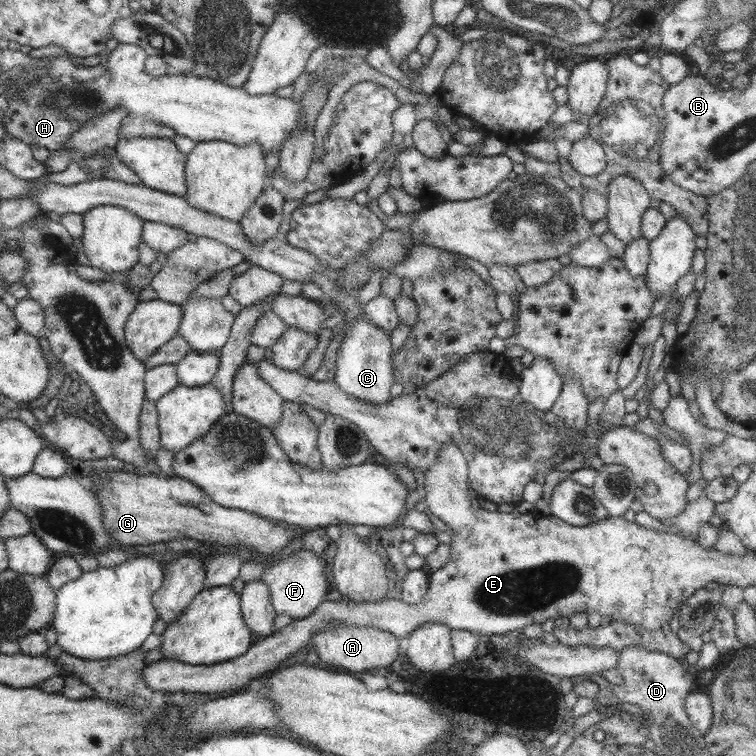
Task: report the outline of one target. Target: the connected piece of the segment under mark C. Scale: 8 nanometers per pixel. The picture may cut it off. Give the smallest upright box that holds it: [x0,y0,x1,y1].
[333,292,398,406]

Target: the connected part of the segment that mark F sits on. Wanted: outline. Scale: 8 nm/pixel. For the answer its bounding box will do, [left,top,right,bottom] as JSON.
[259,549,327,620]

